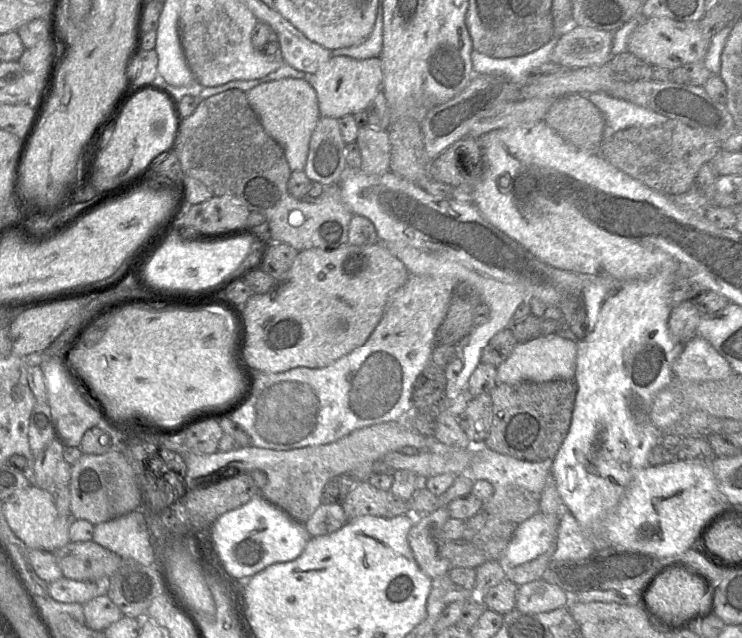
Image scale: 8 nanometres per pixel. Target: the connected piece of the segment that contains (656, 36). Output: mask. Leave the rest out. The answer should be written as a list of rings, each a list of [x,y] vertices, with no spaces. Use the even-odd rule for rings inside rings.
[[[653,17],[637,27],[627,41],[627,52],[652,66],[671,71],[685,64],[701,62],[708,51],[711,39],[705,37],[698,22],[683,22],[667,17]]]

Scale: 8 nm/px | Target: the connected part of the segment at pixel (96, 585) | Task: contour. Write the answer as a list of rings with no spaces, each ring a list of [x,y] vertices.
[[[62,577],[49,583],[48,591],[57,601],[84,605],[93,598],[107,593],[108,581],[78,581]]]

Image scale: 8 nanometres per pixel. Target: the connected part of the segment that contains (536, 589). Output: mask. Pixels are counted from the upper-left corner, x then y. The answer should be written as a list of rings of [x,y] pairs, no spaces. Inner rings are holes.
[[[538,579],[519,586],[516,609],[522,612],[549,612],[569,605],[570,597],[559,586]]]

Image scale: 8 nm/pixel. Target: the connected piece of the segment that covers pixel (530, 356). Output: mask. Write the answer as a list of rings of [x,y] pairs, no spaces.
[[[557,335],[539,336],[518,343],[511,355],[497,367],[497,384],[519,382],[548,382],[574,379],[577,367],[578,344]]]

